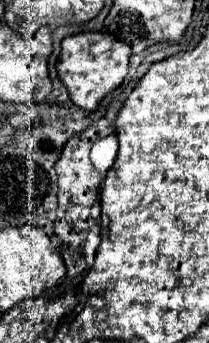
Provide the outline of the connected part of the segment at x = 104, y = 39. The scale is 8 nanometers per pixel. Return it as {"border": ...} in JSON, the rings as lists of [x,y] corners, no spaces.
{"border":[[[83,32],[67,36],[61,42],[61,56],[57,62],[59,80],[69,92],[69,98],[75,106],[83,110],[97,110],[101,100],[119,88],[127,76],[131,48],[127,44],[121,44],[107,32]]]}

